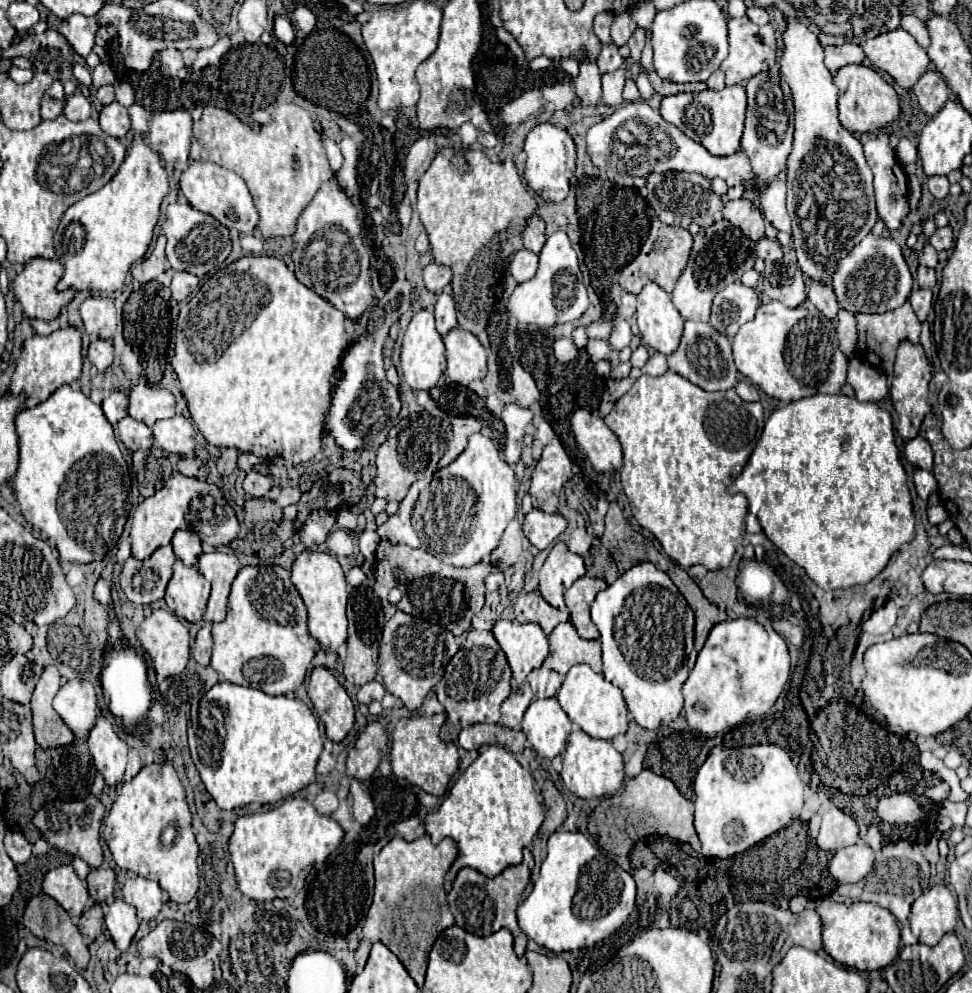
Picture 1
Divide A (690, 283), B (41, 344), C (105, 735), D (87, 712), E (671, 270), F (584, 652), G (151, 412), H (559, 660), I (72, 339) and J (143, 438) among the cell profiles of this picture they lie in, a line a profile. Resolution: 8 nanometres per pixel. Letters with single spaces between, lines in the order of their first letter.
A
B I
C
D
E
F H
G
J

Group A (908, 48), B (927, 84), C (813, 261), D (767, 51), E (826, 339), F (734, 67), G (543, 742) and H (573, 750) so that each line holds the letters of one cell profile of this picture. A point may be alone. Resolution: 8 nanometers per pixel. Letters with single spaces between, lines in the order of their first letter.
A
B
C
D F
E
G
H

